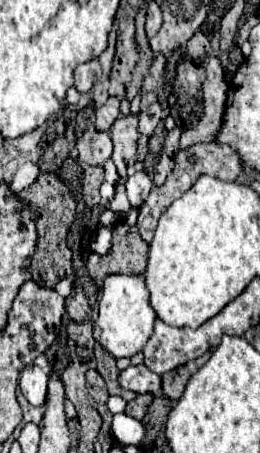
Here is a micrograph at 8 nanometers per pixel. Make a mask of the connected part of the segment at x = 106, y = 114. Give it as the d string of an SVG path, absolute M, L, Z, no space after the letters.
M109 96L101 106L95 108L95 128L99 132L109 132L117 116L119 116L119 98Z

